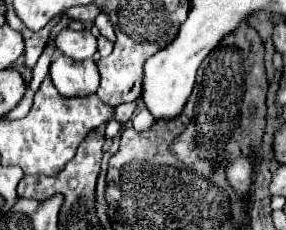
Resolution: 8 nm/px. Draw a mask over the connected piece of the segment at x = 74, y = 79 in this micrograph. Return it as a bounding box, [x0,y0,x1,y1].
[49,55,99,97]

